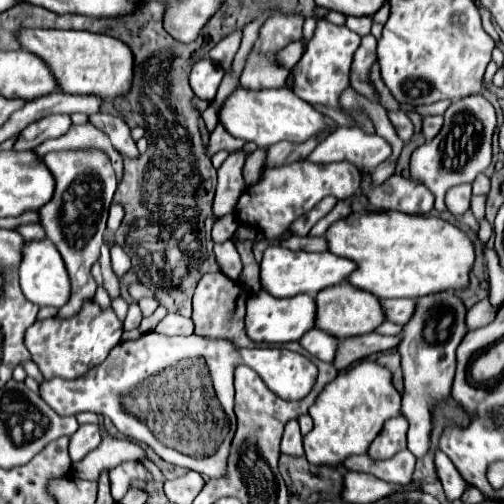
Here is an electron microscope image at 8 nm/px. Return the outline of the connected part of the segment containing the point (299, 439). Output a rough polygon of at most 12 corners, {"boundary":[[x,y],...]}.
{"boundary":[[295,419],[285,425],[281,451],[303,455],[303,435]]}

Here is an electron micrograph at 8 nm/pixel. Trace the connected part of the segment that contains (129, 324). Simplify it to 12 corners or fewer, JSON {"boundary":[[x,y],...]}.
{"boundary":[[129,305],[125,331],[137,329],[141,323],[139,305]]}

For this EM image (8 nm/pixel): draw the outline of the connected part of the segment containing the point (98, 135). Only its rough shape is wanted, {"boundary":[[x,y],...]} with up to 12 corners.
{"boundary":[[71,125],[65,135],[37,147],[49,151],[103,149],[109,155],[117,180],[123,179],[123,157],[105,133],[95,127]]}

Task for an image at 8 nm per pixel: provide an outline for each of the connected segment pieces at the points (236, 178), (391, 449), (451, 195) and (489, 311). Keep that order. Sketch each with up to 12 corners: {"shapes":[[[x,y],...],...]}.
{"shapes":[[[229,153],[217,169],[215,217],[235,211],[247,155]],[[405,419],[385,421],[369,447],[373,461],[407,447]],[[471,185],[447,191],[445,205],[453,215],[471,207]],[[489,299],[467,311],[467,329],[479,329],[495,319]]]}

